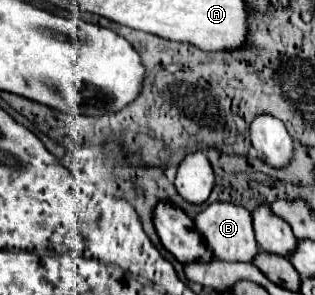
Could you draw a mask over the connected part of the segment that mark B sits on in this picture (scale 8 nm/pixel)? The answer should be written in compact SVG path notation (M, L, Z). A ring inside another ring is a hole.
M212 202L196 214L194 230L200 234L206 248L210 248L210 252L218 260L252 262L252 258L258 252L258 244L252 230L252 216L244 206L230 204L230 202Z

